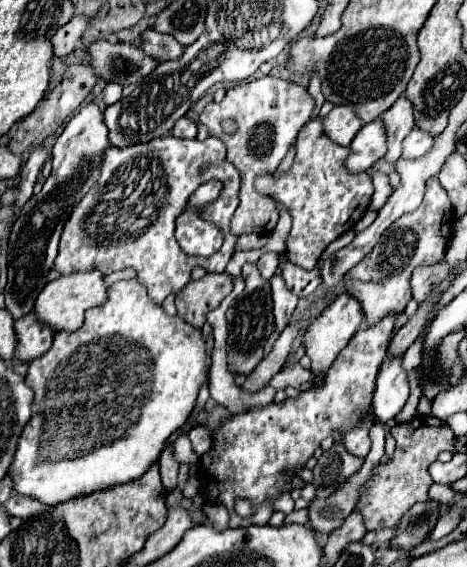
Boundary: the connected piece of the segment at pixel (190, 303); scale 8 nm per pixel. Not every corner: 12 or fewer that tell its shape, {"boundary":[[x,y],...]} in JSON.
{"boundary":[[206,273],[176,293],[178,315],[202,329],[232,291],[228,273]]}

